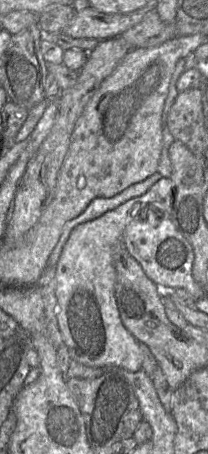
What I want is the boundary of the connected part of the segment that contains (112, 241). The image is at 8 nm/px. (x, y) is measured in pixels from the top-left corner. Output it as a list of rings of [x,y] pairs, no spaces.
[[[163,177],[143,195],[127,200],[119,207],[102,216],[77,225],[71,232],[56,266],[57,320],[71,360],[95,368],[120,367],[130,372],[142,368],[142,352],[139,342],[125,328],[117,306],[115,296],[116,270],[113,262],[114,248],[122,241],[123,233],[129,219],[137,214],[159,213],[171,216],[173,206],[173,182]]]

